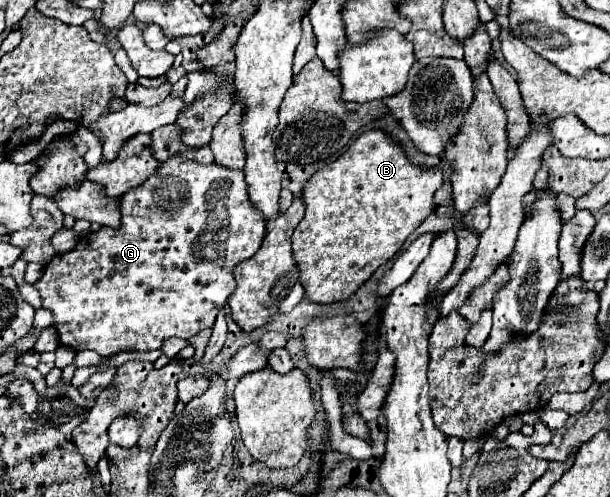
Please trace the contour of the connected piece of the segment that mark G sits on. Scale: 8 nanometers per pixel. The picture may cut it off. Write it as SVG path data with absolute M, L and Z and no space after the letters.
M171 158L171 162L163 162L163 166L159 166L159 174L155 174L155 178L151 178L151 182L145 182L143 186L139 186L139 190L131 190L131 194L125 194L121 198L121 214L123 214L123 224L119 230L113 230L109 226L101 226L97 232L85 234L81 236L77 248L73 248L71 252L65 254L57 254L47 266L43 276L33 284L43 300L43 308L53 312L53 328L57 330L59 336L59 344L61 346L69 346L73 350L93 350L103 358L115 356L119 352L129 352L129 350L139 350L139 352L149 352L149 350L159 350L161 344L173 336L177 338L191 338L195 336L199 330L203 328L211 328L217 312L227 304L229 296L235 292L235 276L233 276L233 268L243 262L249 260L261 246L263 238L265 238L265 222L263 222L263 214L259 214L255 210L255 206L251 206L249 198L247 198L247 188L245 188L245 178L241 170L227 170L223 166L199 166L197 162L183 162L181 158Z

